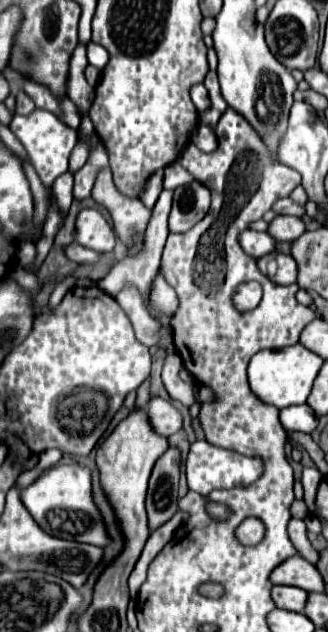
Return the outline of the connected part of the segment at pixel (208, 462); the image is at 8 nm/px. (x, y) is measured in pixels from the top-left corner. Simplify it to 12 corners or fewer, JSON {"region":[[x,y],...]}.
{"region":[[194,441],[186,461],[188,489],[252,485],[264,473],[246,457]]}

